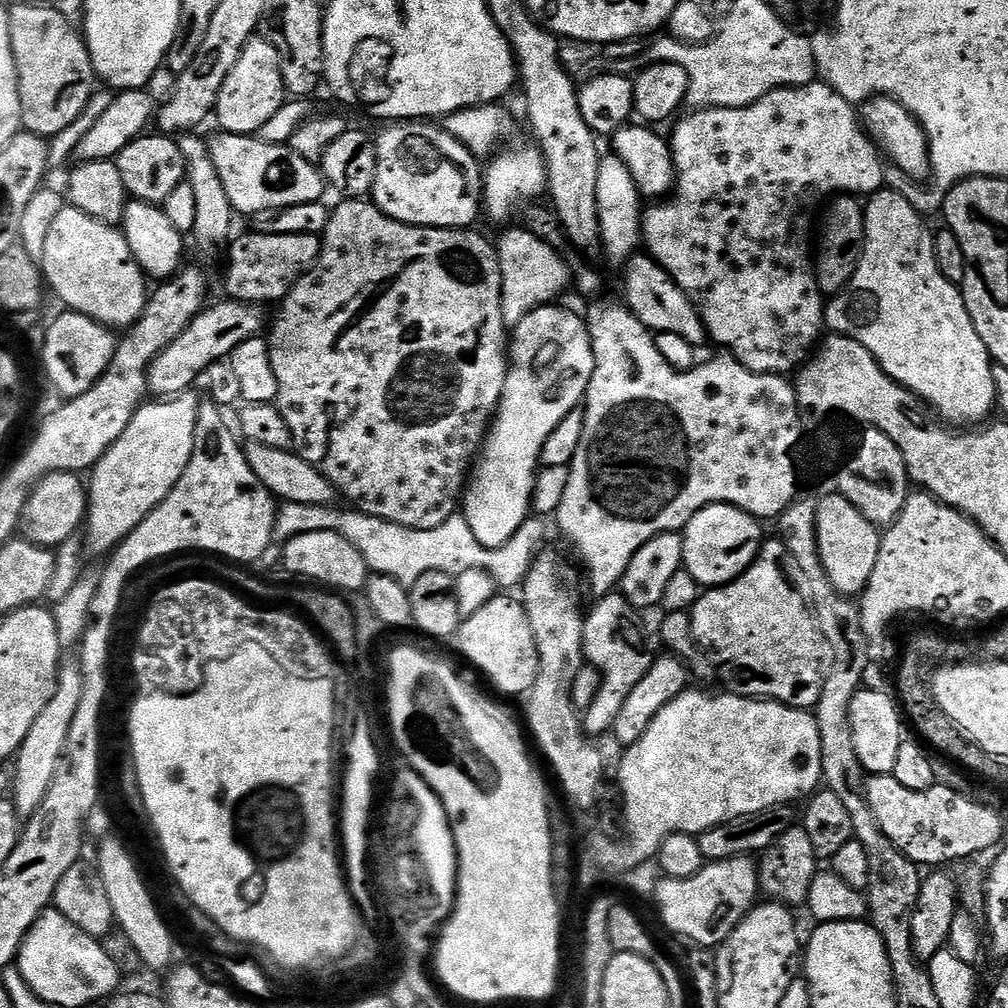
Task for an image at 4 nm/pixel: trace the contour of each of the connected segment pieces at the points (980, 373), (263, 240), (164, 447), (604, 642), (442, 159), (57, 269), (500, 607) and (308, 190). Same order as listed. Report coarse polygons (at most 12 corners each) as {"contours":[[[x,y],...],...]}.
{"contours":[[[896,190],[826,324],[945,425],[997,407],[994,361]],[[253,230],[227,249],[241,304],[283,301],[315,266],[320,236]],[[200,400],[140,405],[86,487],[107,557],[182,478]],[[619,591],[584,616],[584,659],[600,671],[584,731],[611,733],[652,665],[637,609]],[[432,122],[375,137],[370,193],[390,218],[467,228],[482,164]],[[65,206],[38,260],[65,309],[109,330],[150,288],[119,227]],[[500,594],[454,643],[498,691],[531,693],[538,646],[519,599]],[[208,140],[233,213],[325,199],[324,173],[287,144]]]}

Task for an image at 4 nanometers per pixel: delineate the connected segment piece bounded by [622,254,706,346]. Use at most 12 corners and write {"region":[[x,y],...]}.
{"region":[[647,254],[623,268],[623,303],[649,332],[706,340],[695,306]]}

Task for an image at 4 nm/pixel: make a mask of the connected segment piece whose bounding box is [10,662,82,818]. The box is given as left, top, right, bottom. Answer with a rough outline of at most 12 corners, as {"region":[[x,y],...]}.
{"region":[[79,663],[56,689],[14,757],[10,799],[27,818],[42,806],[82,702]]}

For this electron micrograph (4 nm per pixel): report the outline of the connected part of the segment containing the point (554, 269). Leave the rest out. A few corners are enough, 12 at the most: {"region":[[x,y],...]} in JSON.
{"region":[[523,227],[495,245],[502,318],[515,328],[570,284],[557,249]]}

